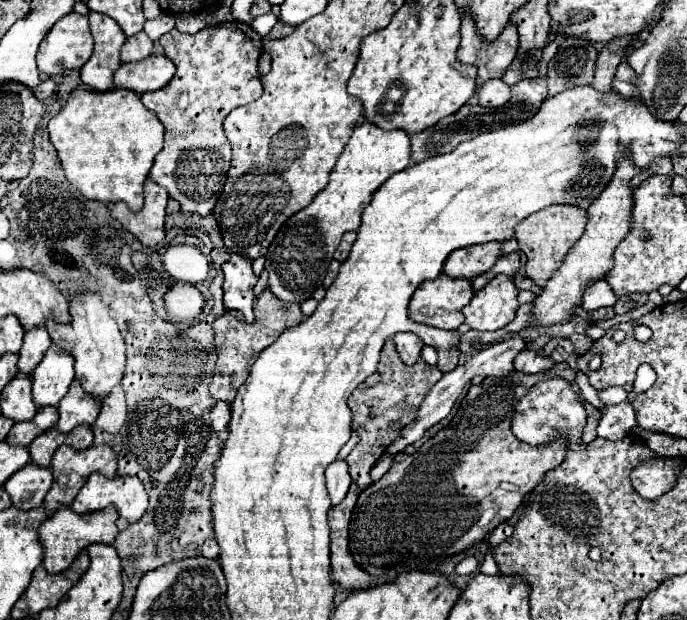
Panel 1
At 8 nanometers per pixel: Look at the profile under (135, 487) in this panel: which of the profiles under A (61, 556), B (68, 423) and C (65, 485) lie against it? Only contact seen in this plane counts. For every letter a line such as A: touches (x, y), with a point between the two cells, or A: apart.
A: touches (95, 510)
B: apart
C: touches (87, 480)

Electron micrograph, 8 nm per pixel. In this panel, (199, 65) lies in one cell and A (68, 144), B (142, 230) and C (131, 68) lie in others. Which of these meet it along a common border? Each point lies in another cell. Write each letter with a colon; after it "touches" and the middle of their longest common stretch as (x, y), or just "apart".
A: touches (163, 134)
B: touches (160, 185)
C: touches (168, 81)

